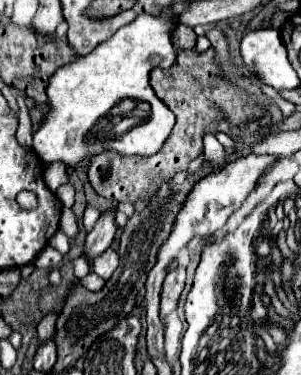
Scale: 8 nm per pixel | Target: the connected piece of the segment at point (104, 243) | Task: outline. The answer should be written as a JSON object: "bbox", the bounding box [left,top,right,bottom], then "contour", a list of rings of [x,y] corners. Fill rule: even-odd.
{"bbox":[84,211,116,263],"contour":[[[114,211],[110,213],[102,213],[98,223],[94,225],[94,229],[86,235],[86,243],[84,243],[84,257],[88,263],[92,263],[98,255],[102,255],[114,241],[114,233],[116,233],[116,223],[114,223]]]}

